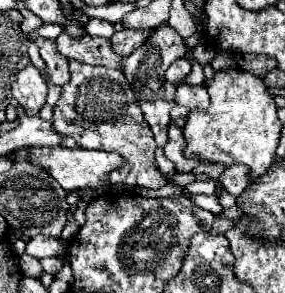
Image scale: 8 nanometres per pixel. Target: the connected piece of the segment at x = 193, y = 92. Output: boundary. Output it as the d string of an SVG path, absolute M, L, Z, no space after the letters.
M180 84L178 90L176 90L176 102L180 106L186 106L186 108L194 110L194 108L207 108L210 104L210 99L203 84Z

